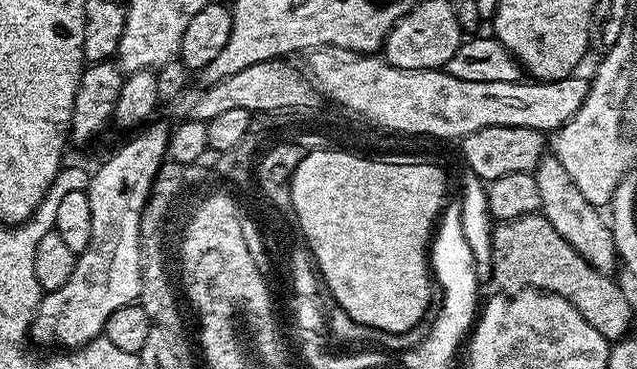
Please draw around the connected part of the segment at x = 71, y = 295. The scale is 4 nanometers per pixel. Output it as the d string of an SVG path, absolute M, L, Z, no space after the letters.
M156 124L152 128L147 127L140 136L134 137L123 146L119 152L114 153L108 157L102 165L99 166L88 180L88 187L85 189L88 202L92 206L92 242L88 242L88 250L77 253L78 261L76 262L76 270L72 270L72 278L68 278L68 282L64 282L64 286L60 286L60 290L55 292L47 292L43 295L42 300L38 304L38 310L34 315L34 320L30 324L30 336L38 344L50 344L55 340L58 344L63 344L61 347L66 350L73 350L76 348L82 348L85 344L90 344L94 340L99 339L106 331L106 323L108 317L113 314L114 311L120 310L120 306L128 306L135 303L140 297L140 286L142 285L142 275L140 274L140 218L142 212L146 208L150 196L154 190L154 182L158 179L162 165L168 156L168 128L165 128L162 124Z

